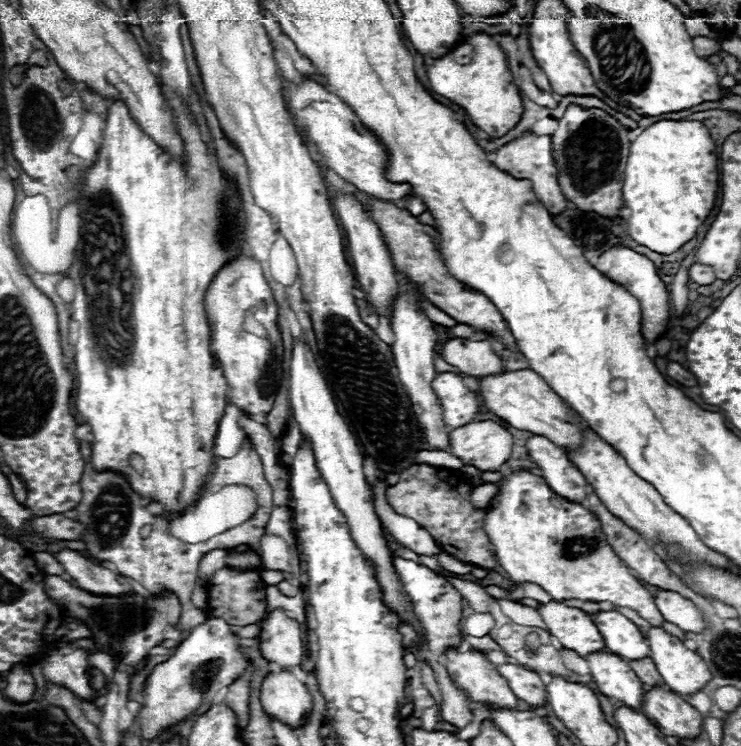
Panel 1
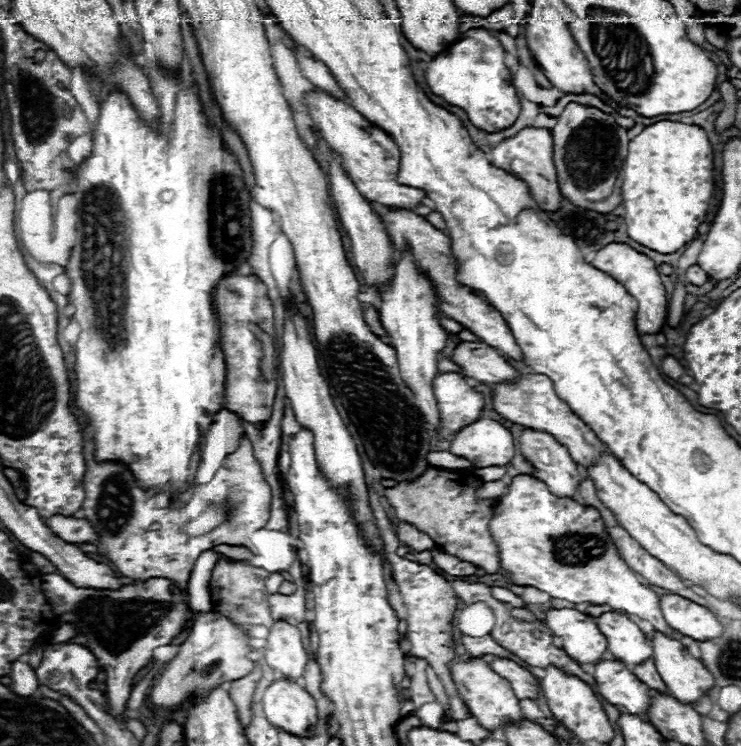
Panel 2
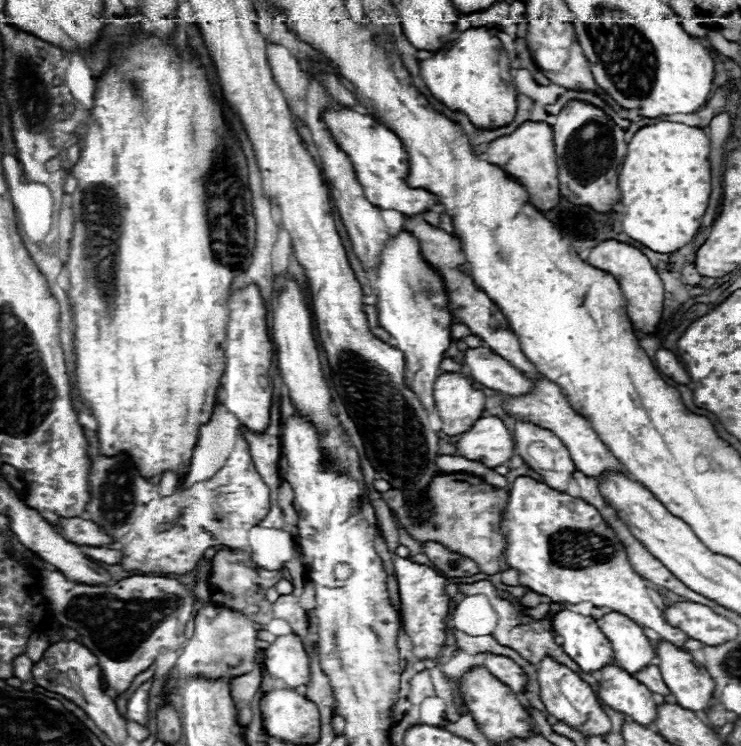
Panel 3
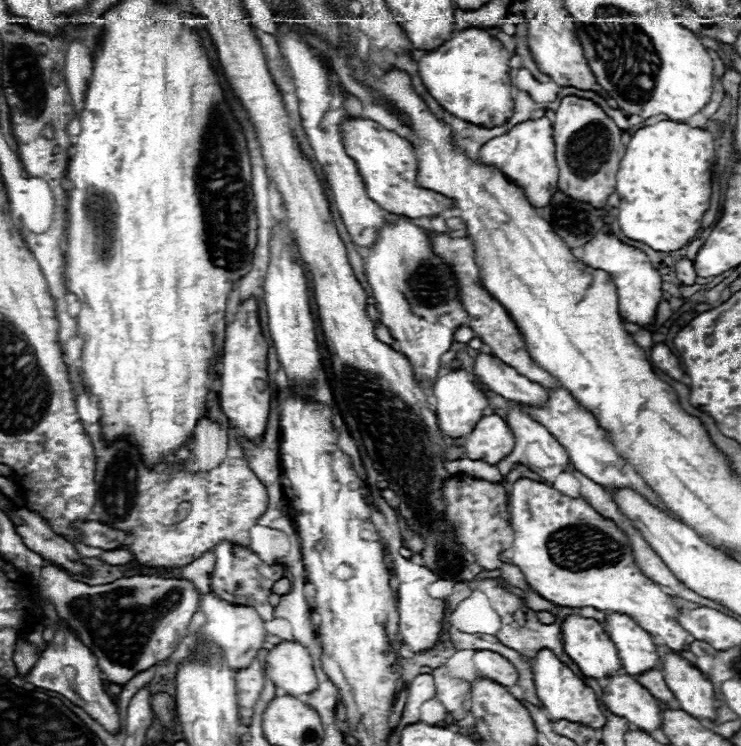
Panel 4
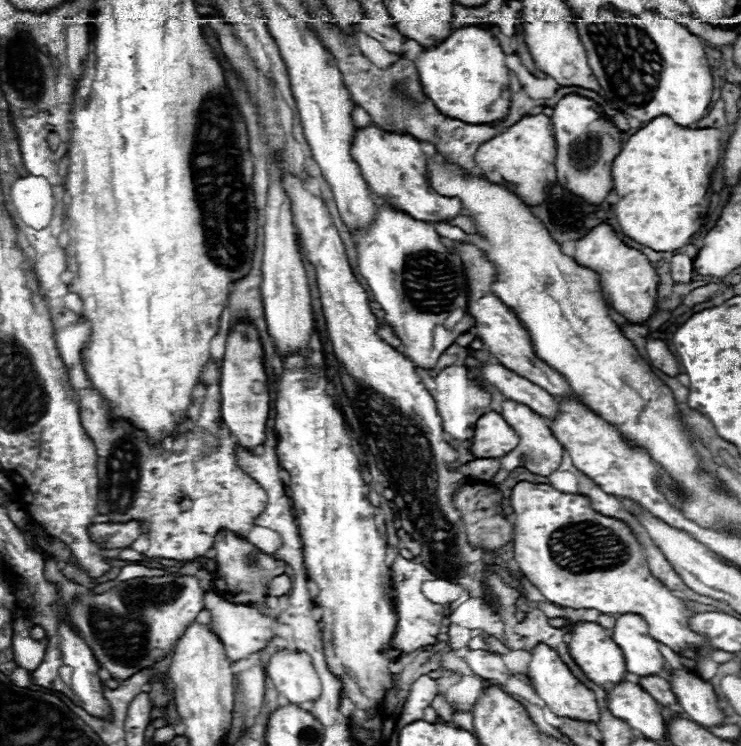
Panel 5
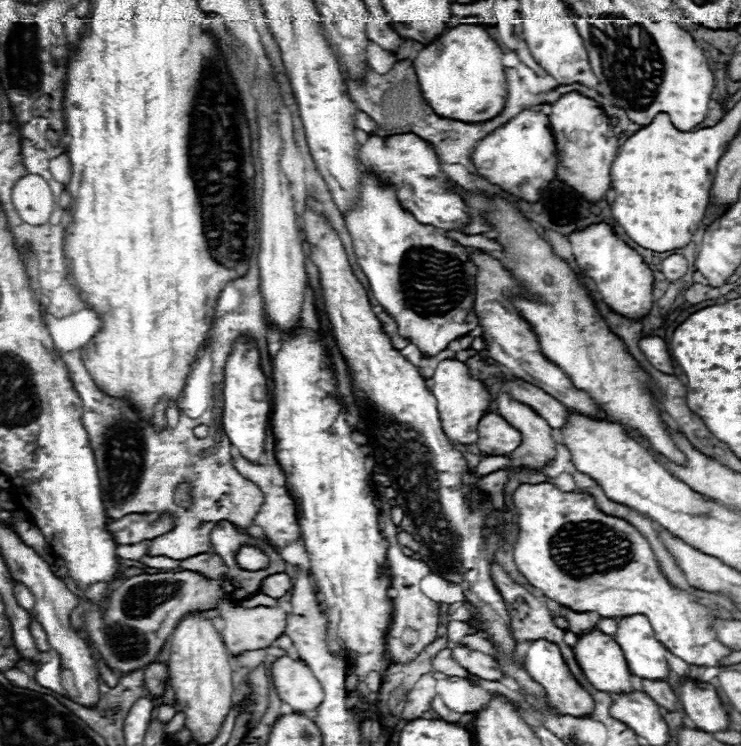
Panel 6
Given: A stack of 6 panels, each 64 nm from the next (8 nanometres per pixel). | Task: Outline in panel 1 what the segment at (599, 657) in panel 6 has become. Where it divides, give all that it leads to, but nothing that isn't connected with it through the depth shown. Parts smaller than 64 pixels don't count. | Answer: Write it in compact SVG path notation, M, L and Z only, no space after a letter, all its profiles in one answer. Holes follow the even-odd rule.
M562 602L540 604L538 610L548 632L556 636L564 648L574 650L582 658L604 650L604 638L600 636L590 614L580 612L580 608L570 608Z

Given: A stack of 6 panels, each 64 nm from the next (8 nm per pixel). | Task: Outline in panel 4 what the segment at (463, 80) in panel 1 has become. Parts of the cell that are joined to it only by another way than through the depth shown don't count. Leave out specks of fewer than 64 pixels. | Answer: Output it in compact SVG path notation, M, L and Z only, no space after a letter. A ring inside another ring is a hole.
M484 28L460 30L456 32L454 38L446 40L442 46L438 46L436 50L428 52L418 60L418 74L426 90L446 112L450 112L456 118L468 120L470 124L488 124L488 128L492 128L492 124L504 124L504 120L512 116L514 102L512 102L512 84L508 72L510 72L508 51L504 50L500 40L490 36Z

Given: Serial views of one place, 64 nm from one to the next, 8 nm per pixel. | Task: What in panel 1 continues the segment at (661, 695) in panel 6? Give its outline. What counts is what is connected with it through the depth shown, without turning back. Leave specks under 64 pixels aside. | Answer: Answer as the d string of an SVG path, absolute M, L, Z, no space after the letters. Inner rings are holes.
M652 658L648 660L636 660L636 664L630 664L630 668L636 672L636 676L646 684L646 686L664 686L662 676L656 672L656 666Z

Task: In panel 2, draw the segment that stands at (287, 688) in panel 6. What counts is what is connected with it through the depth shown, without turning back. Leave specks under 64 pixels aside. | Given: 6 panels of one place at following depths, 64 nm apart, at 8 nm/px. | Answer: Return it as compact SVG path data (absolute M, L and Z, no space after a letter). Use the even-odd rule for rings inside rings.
M278 622L278 626L268 634L264 660L286 680L296 682L298 678L302 678L306 674L306 664L310 658L302 646L298 628L288 622Z

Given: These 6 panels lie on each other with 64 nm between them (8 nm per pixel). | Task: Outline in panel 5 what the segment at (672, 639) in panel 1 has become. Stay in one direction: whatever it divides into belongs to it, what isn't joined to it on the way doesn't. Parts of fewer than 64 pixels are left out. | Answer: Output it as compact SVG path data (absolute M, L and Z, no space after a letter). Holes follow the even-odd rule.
M682 668L672 672L670 686L678 698L678 704L684 708L692 722L704 728L724 724L724 712L718 708L718 696L710 682Z

